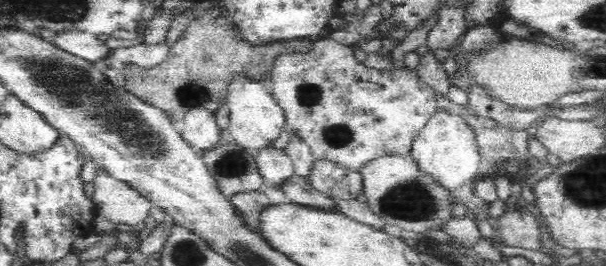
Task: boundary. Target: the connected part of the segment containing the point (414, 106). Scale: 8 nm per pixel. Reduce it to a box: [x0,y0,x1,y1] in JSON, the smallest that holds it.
[266,38,439,170]

